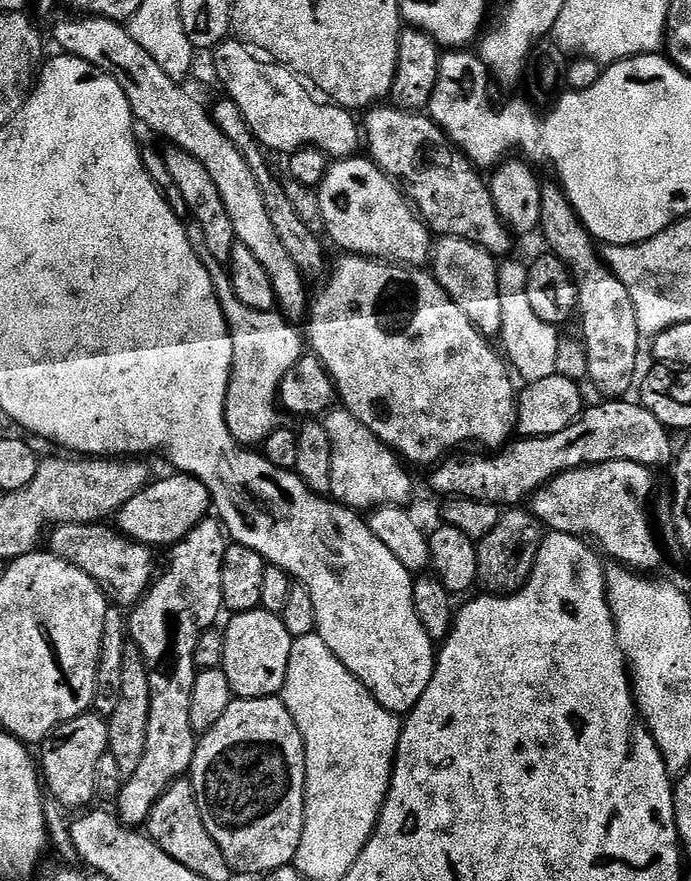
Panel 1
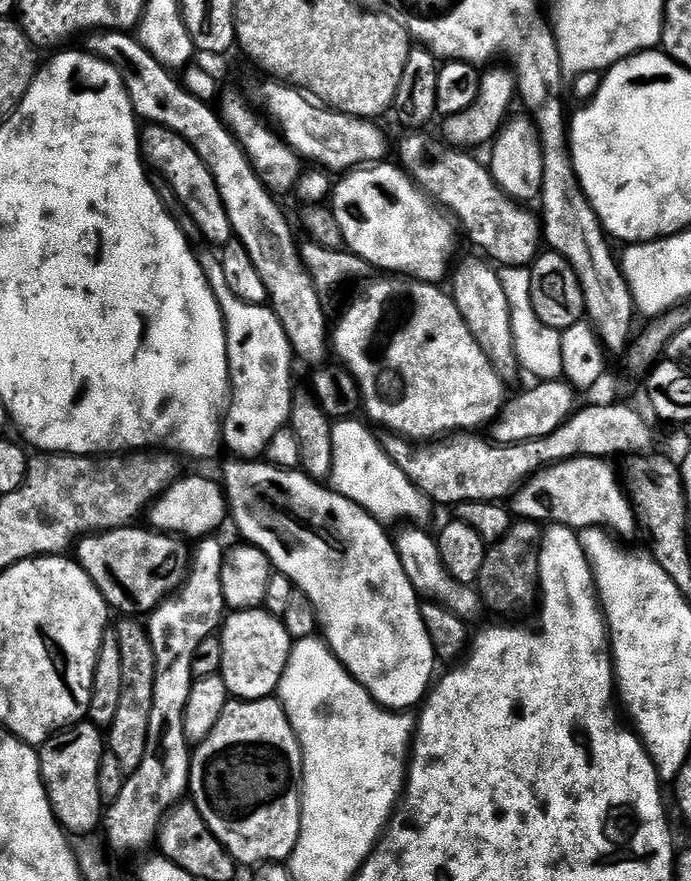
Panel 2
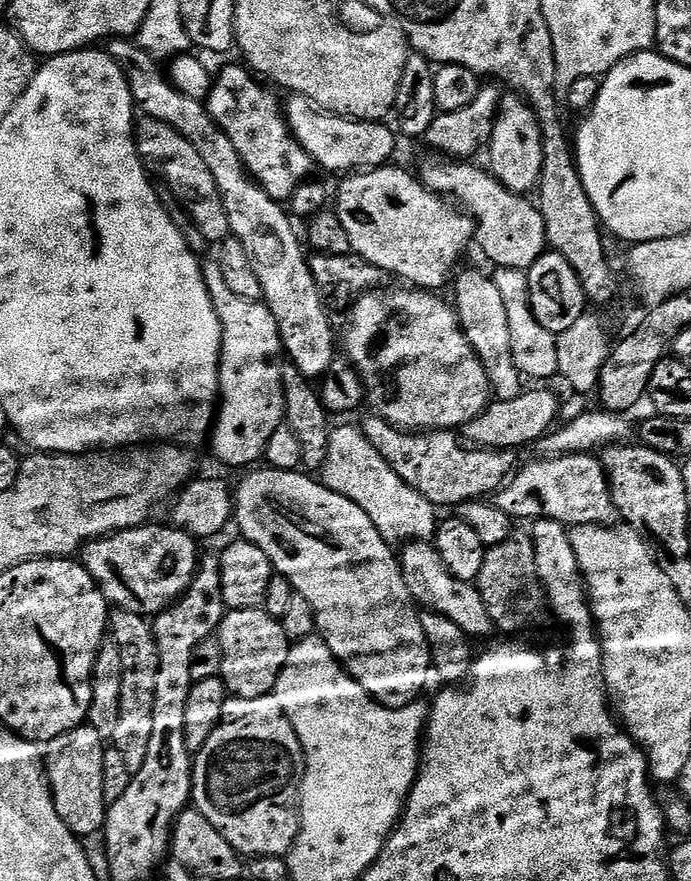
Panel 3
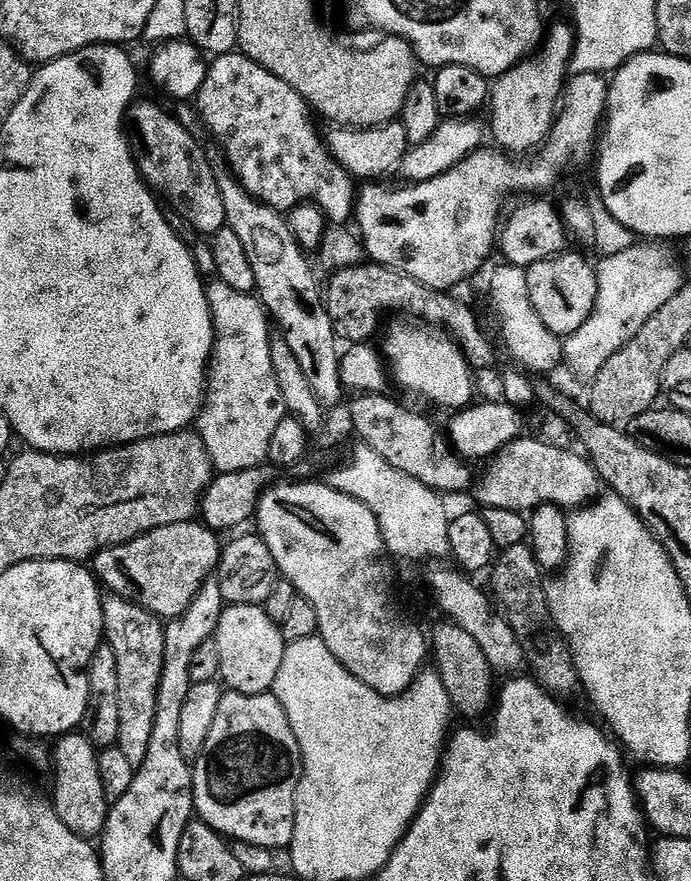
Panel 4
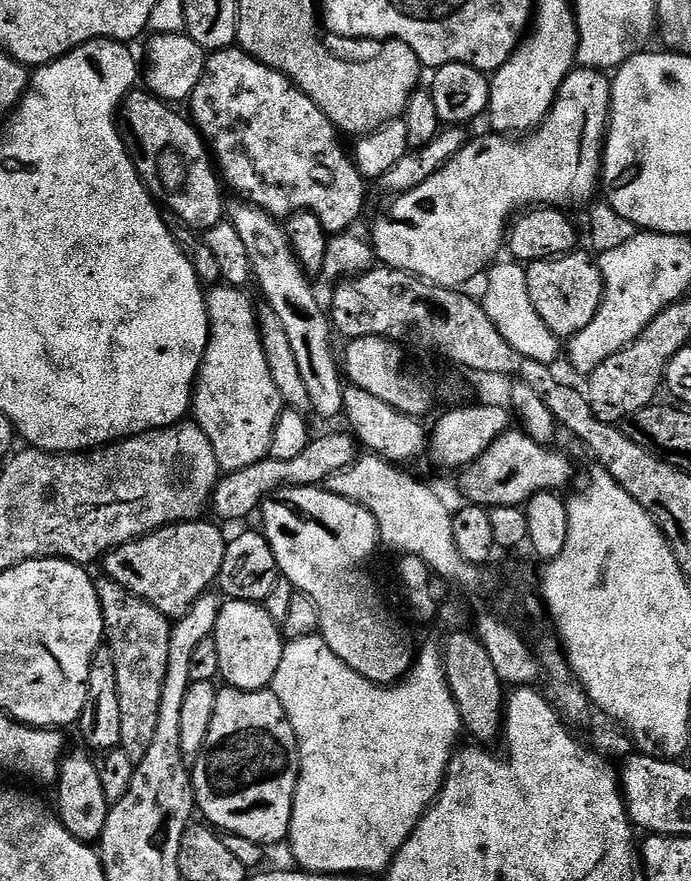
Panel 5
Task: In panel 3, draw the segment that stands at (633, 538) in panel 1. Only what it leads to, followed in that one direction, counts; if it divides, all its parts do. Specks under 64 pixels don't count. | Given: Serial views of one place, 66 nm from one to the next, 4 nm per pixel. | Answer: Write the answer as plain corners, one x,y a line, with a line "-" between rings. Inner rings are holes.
573,454
570,456
549,456
532,460
529,464
521,463
512,473
507,484
495,493
494,503
506,514
512,516
513,521
528,520
535,522
542,520
556,520
565,526
577,524
603,524
605,525
618,509
612,499
612,492
608,488
608,475
604,472
599,459
592,454

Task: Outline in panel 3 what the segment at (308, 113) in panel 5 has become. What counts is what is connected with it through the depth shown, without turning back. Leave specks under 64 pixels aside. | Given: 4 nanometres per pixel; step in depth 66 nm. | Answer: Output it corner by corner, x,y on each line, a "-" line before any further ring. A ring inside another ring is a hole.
243,63
240,64
228,64
220,73
218,71
215,73
206,101
208,113
211,114
212,121
224,131
226,138
230,138
230,142
234,144
234,150
238,152
238,158
244,163
249,176
260,185
260,189
271,200
291,201
296,189
311,177
308,175
311,174
312,168
314,169
314,161
311,154
292,135
281,105
279,108
275,98
263,88
265,85

